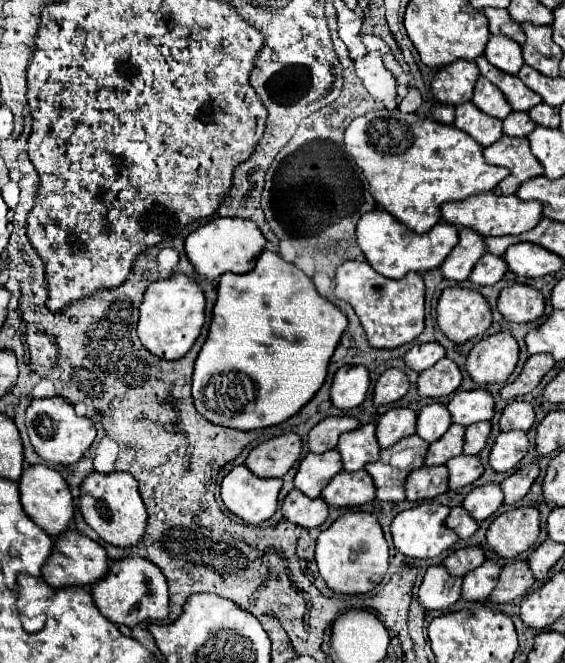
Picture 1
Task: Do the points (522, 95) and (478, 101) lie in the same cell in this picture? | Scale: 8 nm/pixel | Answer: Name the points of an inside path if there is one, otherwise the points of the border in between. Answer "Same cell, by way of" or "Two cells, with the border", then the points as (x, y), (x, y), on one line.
Two cells, with the border (480, 75), (486, 77), (495, 87), (501, 90), (513, 111)

